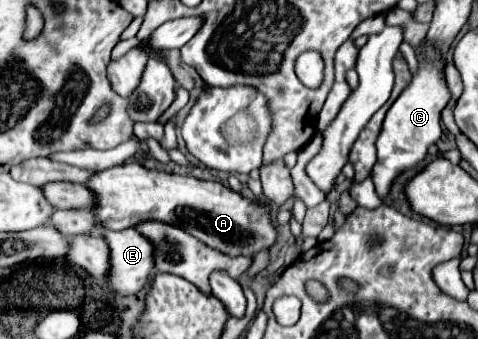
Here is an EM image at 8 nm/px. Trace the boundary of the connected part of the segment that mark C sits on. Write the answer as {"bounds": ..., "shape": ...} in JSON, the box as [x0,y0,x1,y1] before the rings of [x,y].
{"bounds":[371,41,451,201],"shape":[[[425,41],[421,43],[421,47],[423,47],[423,53],[429,63],[419,63],[417,75],[413,77],[409,87],[397,97],[397,101],[387,111],[381,135],[377,137],[377,163],[373,167],[371,177],[373,177],[375,191],[381,201],[385,201],[389,197],[393,181],[405,169],[421,163],[427,155],[427,149],[433,143],[437,143],[441,137],[441,111],[451,97],[445,81],[441,79],[441,69],[445,67],[445,63],[431,47],[427,47]]]}

